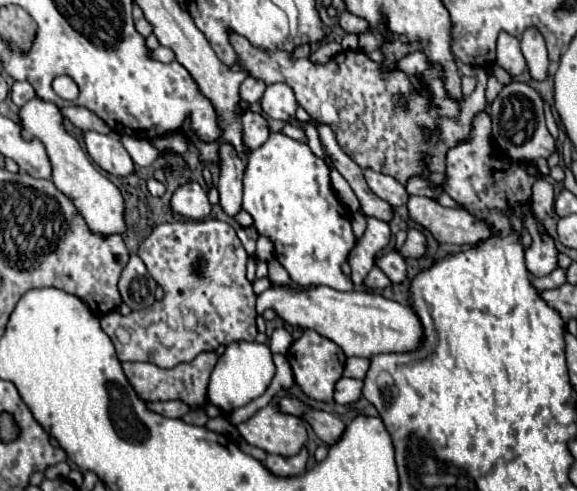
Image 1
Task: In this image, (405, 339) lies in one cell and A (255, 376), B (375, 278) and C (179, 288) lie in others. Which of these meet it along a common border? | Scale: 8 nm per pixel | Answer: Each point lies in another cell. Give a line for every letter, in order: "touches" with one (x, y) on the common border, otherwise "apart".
A: apart
B: touches (371, 290)
C: touches (255, 306)

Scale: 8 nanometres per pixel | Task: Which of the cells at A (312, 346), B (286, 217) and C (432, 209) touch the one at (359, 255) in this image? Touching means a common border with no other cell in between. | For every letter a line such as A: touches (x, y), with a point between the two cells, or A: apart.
A: apart
B: touches (351, 250)
C: apart

